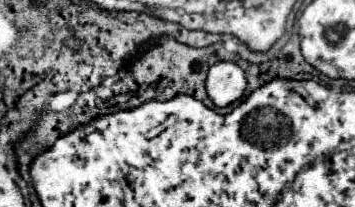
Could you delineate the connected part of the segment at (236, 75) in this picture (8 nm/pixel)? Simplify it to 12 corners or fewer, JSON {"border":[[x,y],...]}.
{"border":[[215,63],[205,81],[215,107],[227,107],[245,93],[243,69]]}

